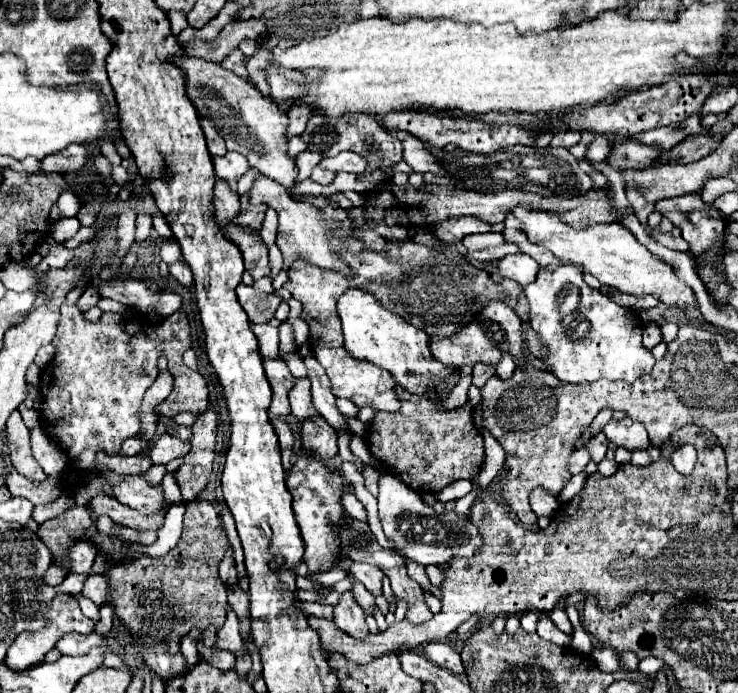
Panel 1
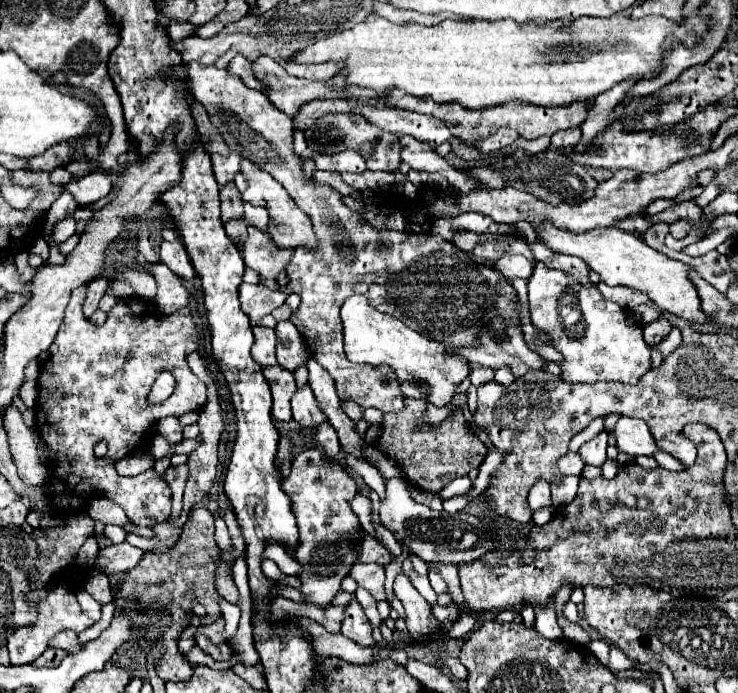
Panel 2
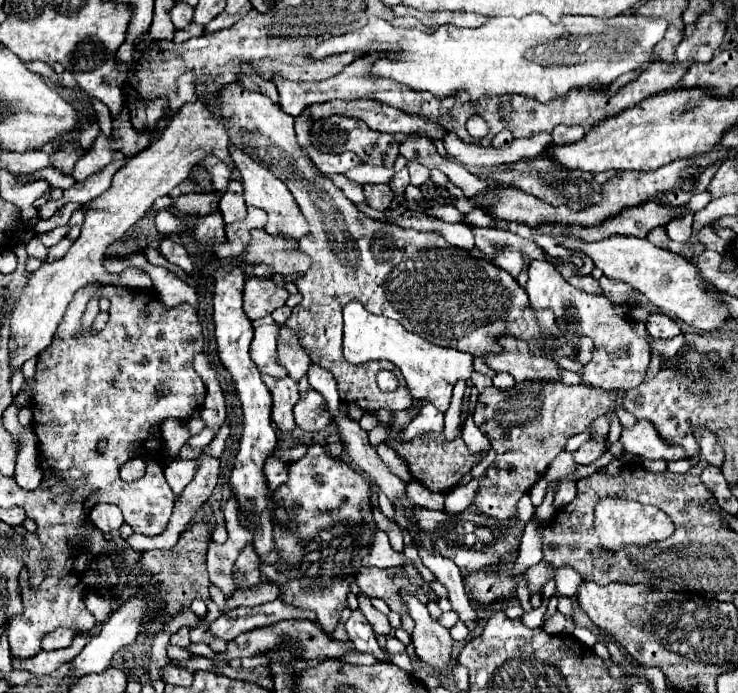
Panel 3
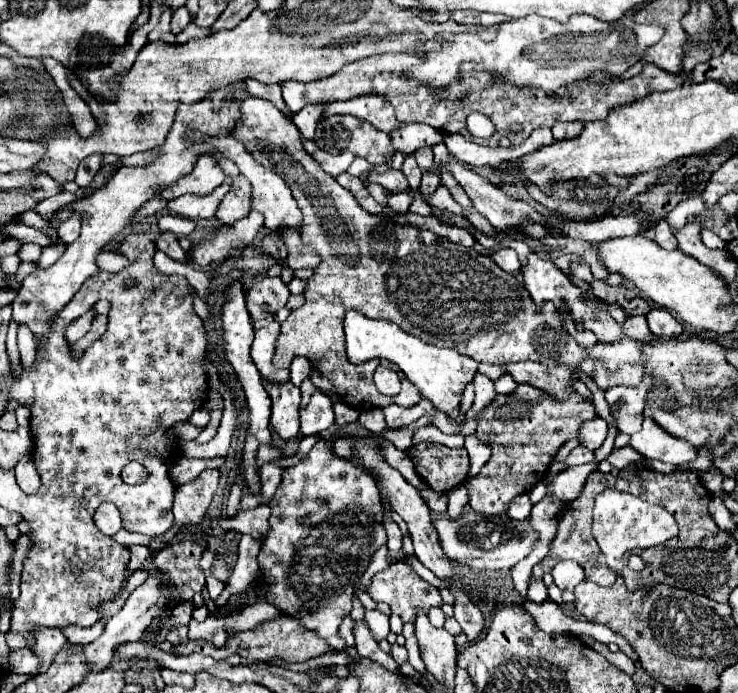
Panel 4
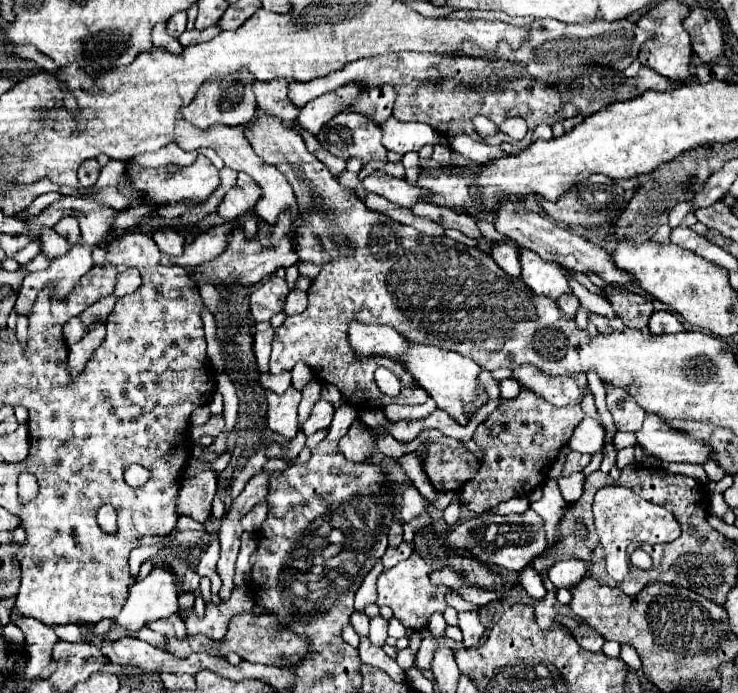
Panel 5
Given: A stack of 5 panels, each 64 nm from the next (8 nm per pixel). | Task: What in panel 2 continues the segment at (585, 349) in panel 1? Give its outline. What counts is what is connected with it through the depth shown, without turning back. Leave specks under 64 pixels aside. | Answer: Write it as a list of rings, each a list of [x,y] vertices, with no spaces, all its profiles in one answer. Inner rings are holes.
[[[542,262],[534,264],[534,272],[528,278],[528,302],[530,302],[530,318],[532,324],[550,334],[554,340],[554,348],[564,356],[564,362],[560,364],[562,376],[568,382],[624,382],[624,384],[636,384],[652,366],[650,366],[650,346],[642,338],[640,324],[632,318],[632,314],[606,300],[596,286],[584,288],[580,286],[574,276],[564,274],[562,270],[552,270]]]

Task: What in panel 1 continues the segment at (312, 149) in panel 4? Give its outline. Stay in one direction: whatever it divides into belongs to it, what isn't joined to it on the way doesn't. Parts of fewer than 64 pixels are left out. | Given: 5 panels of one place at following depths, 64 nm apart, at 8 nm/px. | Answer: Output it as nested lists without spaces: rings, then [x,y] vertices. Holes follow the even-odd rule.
[[[340,152],[334,158],[322,158],[318,166],[324,170],[332,170],[332,172],[362,174],[366,170],[366,160],[362,156],[356,156],[354,152]]]

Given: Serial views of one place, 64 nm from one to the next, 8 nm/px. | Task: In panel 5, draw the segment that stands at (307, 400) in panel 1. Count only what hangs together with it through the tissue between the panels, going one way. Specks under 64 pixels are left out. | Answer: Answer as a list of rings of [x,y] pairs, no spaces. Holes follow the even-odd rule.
[[[318,400],[316,406],[312,408],[312,414],[310,414],[310,418],[306,420],[302,432],[304,432],[306,436],[310,436],[310,434],[314,434],[316,430],[326,430],[326,428],[330,426],[330,422],[332,422],[332,416],[334,416],[332,404],[326,402],[326,400]]]

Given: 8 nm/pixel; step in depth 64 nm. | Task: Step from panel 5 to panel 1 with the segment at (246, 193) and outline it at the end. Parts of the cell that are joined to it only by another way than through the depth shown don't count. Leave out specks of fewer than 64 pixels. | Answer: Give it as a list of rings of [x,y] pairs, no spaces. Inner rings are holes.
[[[216,180],[214,186],[214,208],[216,208],[216,220],[220,224],[228,224],[232,218],[240,214],[240,196],[224,184],[224,180]]]

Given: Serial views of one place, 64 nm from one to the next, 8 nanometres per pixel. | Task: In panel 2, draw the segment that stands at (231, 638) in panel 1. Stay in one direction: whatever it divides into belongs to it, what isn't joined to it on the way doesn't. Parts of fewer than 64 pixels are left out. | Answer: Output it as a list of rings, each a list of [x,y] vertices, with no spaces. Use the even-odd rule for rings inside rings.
[[[224,598],[220,600],[220,610],[222,610],[222,616],[226,620],[226,632],[230,636],[236,634],[238,630],[238,620],[240,620],[240,608],[236,604],[228,604]]]

